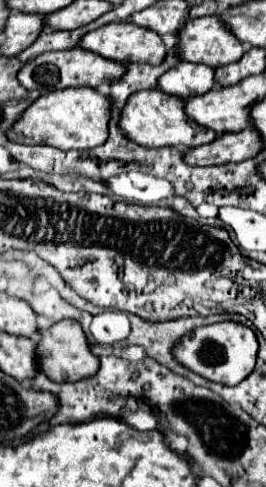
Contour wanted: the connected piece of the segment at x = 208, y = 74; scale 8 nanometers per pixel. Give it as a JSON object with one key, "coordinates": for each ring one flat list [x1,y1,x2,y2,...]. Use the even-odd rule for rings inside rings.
{"coordinates":[[181,61,177,67,161,75,159,89,163,93,189,99,211,91,215,85,213,77,215,77,215,69,205,65,187,65,187,61]]}

